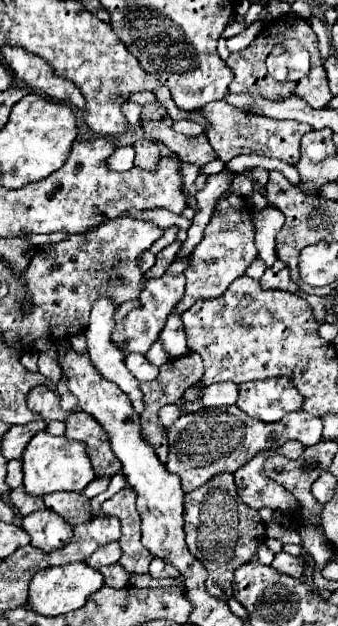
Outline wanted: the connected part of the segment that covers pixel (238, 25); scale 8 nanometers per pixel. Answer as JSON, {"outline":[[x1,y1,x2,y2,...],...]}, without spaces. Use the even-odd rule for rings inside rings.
{"outline":[[237,16,234,19,238,20,232,20,222,32,221,37,228,39,229,37,237,35,249,26,249,24,244,22,241,16]]}

